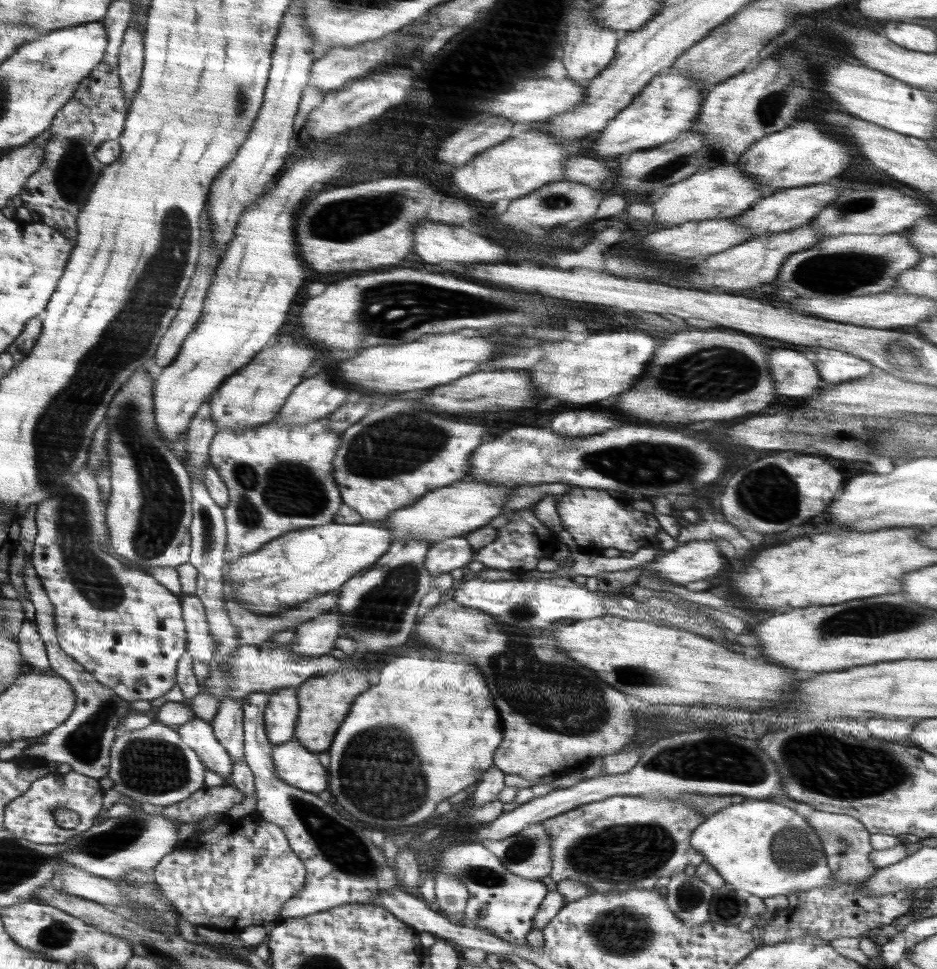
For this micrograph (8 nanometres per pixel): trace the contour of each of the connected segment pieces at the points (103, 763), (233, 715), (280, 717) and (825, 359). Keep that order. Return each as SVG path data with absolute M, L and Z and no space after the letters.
M25 558L24 567L25 569L22 568L22 570L25 575L25 584L37 609L36 620L39 622L40 634L46 641L52 668L73 683L77 690L78 701L75 714L65 724L47 734L46 744L33 742L23 751L23 756L48 759L56 764L70 764L74 771L98 779L104 778L111 772L113 749L119 737L116 734L118 726L122 725L122 722L135 711L130 702L119 696L110 686L100 683L94 673L62 648L58 636L56 609L42 583L43 578L38 573L32 558L29 560Z
M225 694L220 713L212 722L219 740L229 748L234 762L244 759L242 706L241 700Z
M298 686L276 689L269 694L265 709L265 729L269 742L275 746L288 743L294 732L294 720L298 717Z
M806 348L812 362L822 370L822 378L826 382L846 382L858 380L872 374L872 364L866 359L858 358L838 350L824 350L824 348Z

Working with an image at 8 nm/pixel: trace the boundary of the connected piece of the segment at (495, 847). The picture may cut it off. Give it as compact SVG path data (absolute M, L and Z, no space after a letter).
M528 824L518 832L504 839L482 839L481 842L488 850L493 851L502 863L508 867L510 873L526 879L542 879L549 876L553 868L552 846L550 846L550 833L546 831L545 824Z

